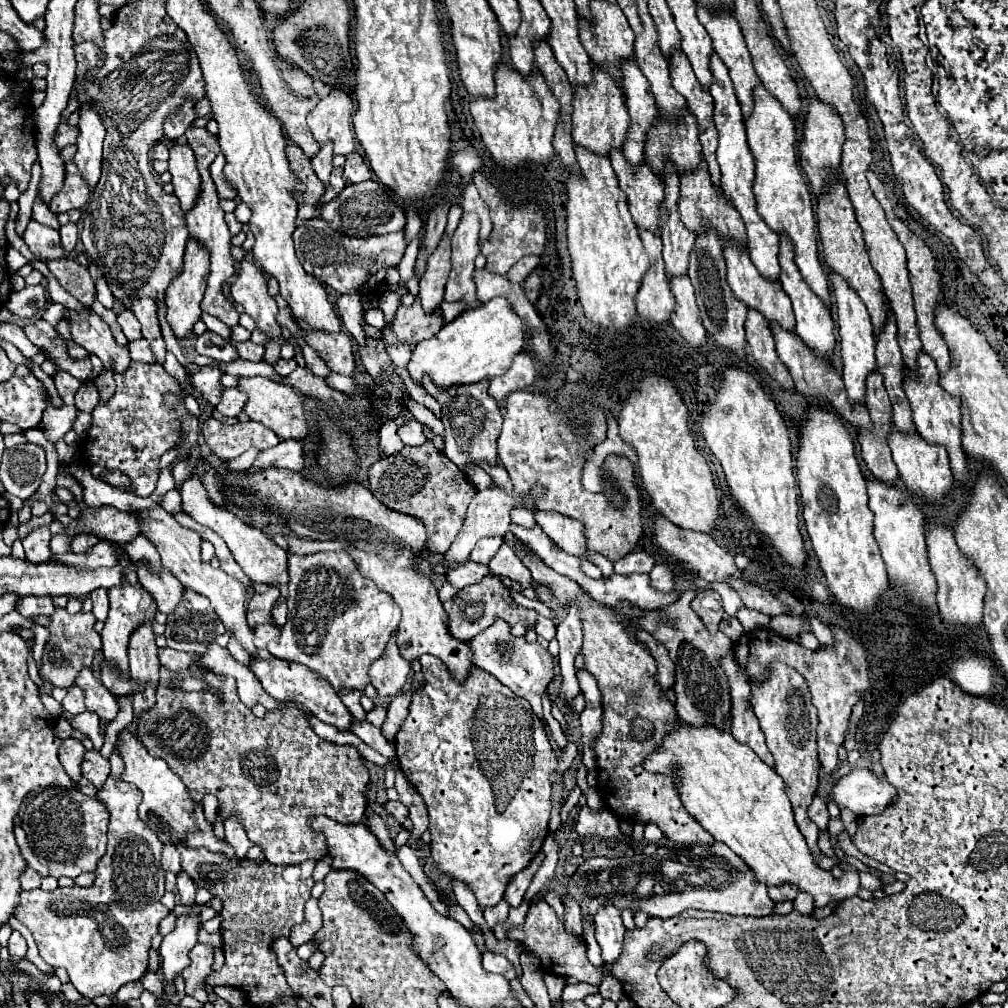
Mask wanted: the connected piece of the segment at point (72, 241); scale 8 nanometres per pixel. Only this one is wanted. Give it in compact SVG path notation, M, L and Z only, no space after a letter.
M65 224L65 226L59 228L59 232L61 232L61 248L65 252L71 252L77 246L77 240L79 240L77 224Z

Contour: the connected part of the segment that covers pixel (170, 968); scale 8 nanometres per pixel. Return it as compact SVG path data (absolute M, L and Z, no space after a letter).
M185 914L177 918L175 930L163 938L159 954L163 958L161 970L169 984L173 978L185 970L189 964L189 952L197 944L197 934L201 930L201 916L199 914Z

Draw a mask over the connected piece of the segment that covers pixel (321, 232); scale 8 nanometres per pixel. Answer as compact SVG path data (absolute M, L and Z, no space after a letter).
M313 218L313 258L303 258L303 268L307 274L325 282L339 294L355 294L367 282L367 274L379 274L383 268L397 266L405 252L405 232L371 236L371 238L351 238L343 236L331 228L331 224L321 218Z

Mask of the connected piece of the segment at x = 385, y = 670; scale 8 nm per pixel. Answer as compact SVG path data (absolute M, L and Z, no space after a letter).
M395 636L389 640L383 656L371 666L371 684L377 688L379 696L395 696L407 684L411 674L411 664L403 660Z

